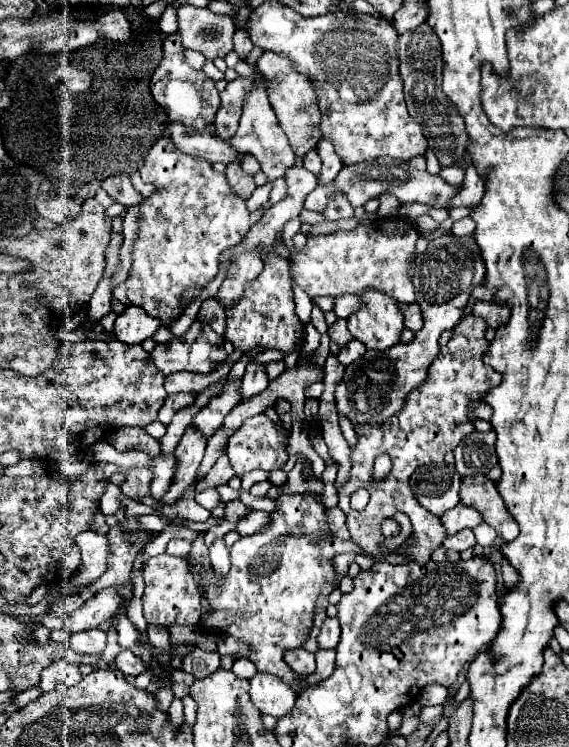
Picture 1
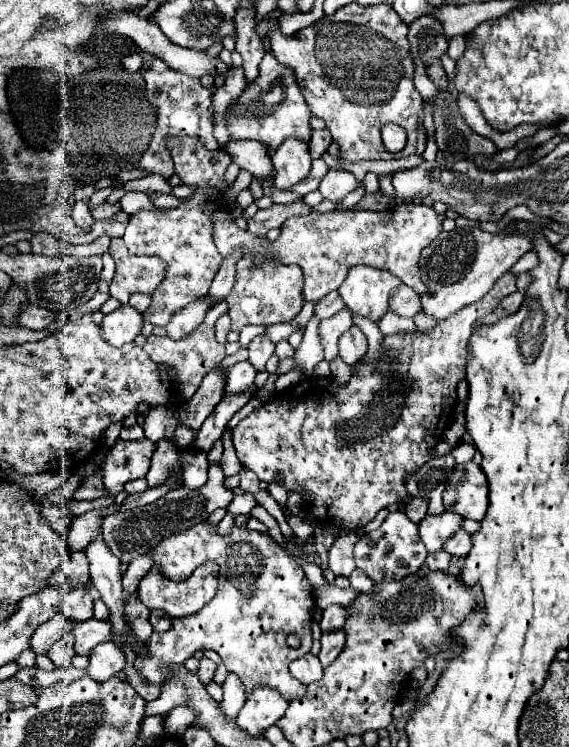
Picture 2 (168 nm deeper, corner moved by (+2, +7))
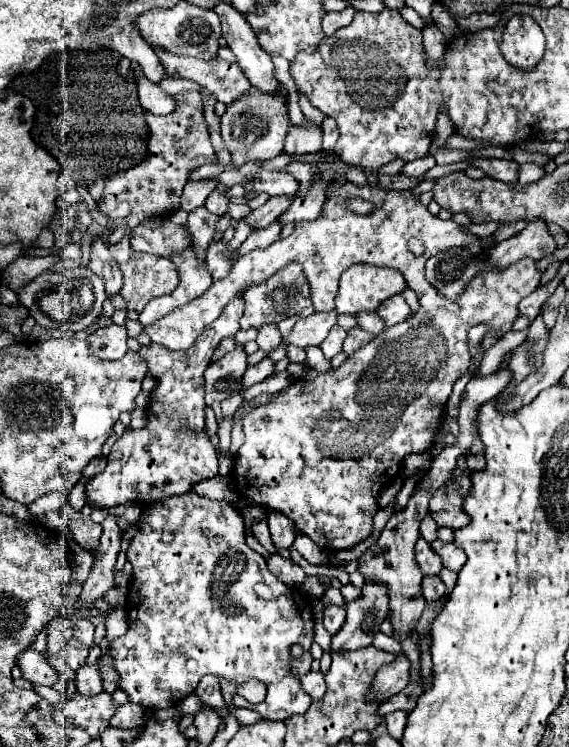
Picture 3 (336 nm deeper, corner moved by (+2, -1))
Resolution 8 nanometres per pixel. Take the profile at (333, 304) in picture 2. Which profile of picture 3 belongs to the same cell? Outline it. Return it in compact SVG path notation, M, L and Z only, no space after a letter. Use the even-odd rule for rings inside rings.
M315 312L307 318L299 318L297 324L293 326L293 330L283 338L285 344L293 344L299 348L307 348L307 346L319 346L325 336L329 334L329 330L335 326L337 322L337 312Z

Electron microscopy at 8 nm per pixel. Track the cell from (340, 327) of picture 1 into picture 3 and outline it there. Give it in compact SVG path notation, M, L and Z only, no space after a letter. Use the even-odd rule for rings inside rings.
M333 326L333 330L325 338L325 342L321 342L321 346L319 346L323 350L323 354L325 354L327 360L331 360L335 354L339 354L343 350L345 336L347 336L347 332L341 326Z

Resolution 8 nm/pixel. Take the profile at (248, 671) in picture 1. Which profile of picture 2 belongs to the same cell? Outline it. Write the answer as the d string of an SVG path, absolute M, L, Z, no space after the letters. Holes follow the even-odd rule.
M229 674L227 680L223 682L221 708L225 710L225 714L229 714L229 718L235 720L237 710L241 710L243 704L245 704L245 686L237 674Z

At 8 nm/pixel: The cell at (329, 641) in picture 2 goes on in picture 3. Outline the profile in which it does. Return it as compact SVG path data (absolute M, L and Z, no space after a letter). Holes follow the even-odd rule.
M367 578L359 598L347 604L347 620L343 628L333 636L331 652L323 654L321 672L325 674L329 670L333 652L369 646L373 642L373 636L379 632L379 626L385 622L387 612L389 612L389 594L385 584Z

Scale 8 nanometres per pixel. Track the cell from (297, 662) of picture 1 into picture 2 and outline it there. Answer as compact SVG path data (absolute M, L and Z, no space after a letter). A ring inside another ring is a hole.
M311 652L305 654L305 656L301 656L301 658L297 658L297 660L293 660L291 666L289 666L289 670L291 670L293 678L297 678L297 680L303 682L303 684L317 682L317 680L323 676L321 662L319 662L319 658L317 658L315 654L311 654Z

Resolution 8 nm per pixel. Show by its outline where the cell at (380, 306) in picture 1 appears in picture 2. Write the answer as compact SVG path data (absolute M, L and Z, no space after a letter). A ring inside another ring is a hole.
M353 266L339 288L339 294L353 316L363 316L379 322L391 304L391 292L401 280L385 270L371 266Z

